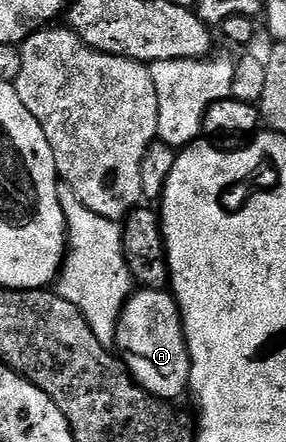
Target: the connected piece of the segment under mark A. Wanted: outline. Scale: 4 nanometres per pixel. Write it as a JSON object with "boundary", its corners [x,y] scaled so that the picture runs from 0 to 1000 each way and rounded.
{"boundary":[[[497,652],[476,654],[462,663],[458,672],[444,676],[444,683],[430,692],[430,704],[416,717],[416,740],[402,753],[402,783],[413,790],[430,790],[430,801],[423,799],[427,817],[437,821],[437,835],[472,864],[500,882],[514,882],[542,900],[563,900],[573,905],[612,905],[598,900],[626,900],[636,891],[650,894],[657,889],[668,869],[668,808],[654,794],[654,771],[640,758],[640,717],[626,713],[626,690],[615,688],[608,672],[584,656],[507,656]]]}

